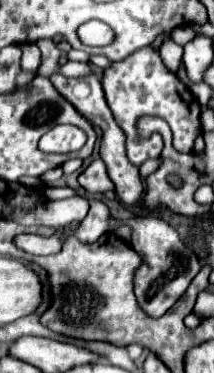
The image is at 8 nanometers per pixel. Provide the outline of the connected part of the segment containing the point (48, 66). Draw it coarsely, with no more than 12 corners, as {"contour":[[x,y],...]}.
{"contour":[[52,38],[36,42],[42,52],[38,74],[60,70],[62,50]]}

